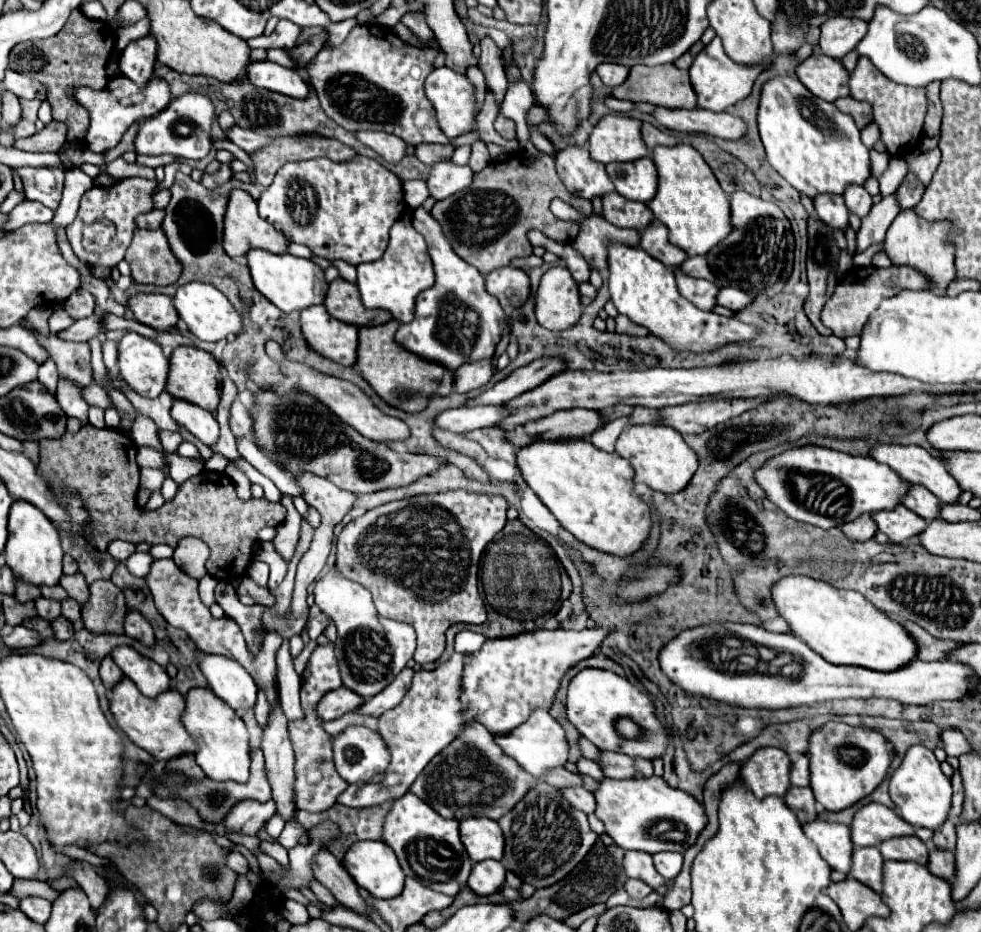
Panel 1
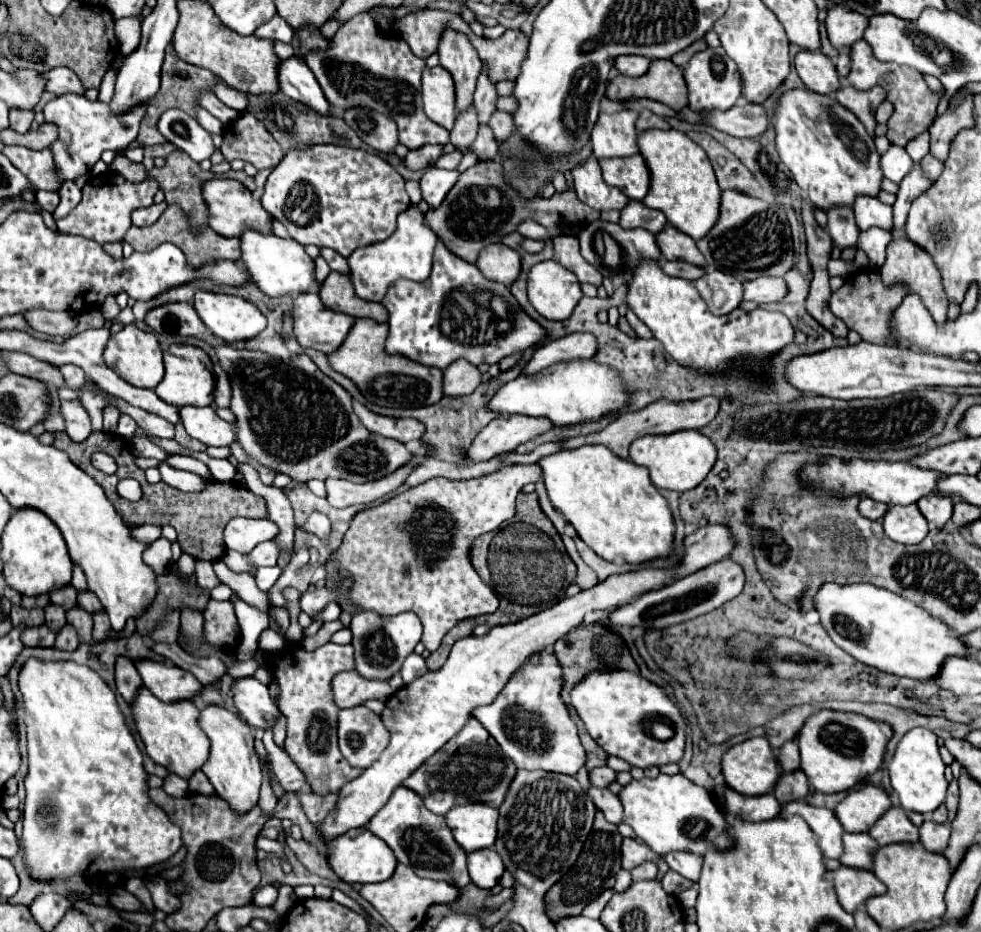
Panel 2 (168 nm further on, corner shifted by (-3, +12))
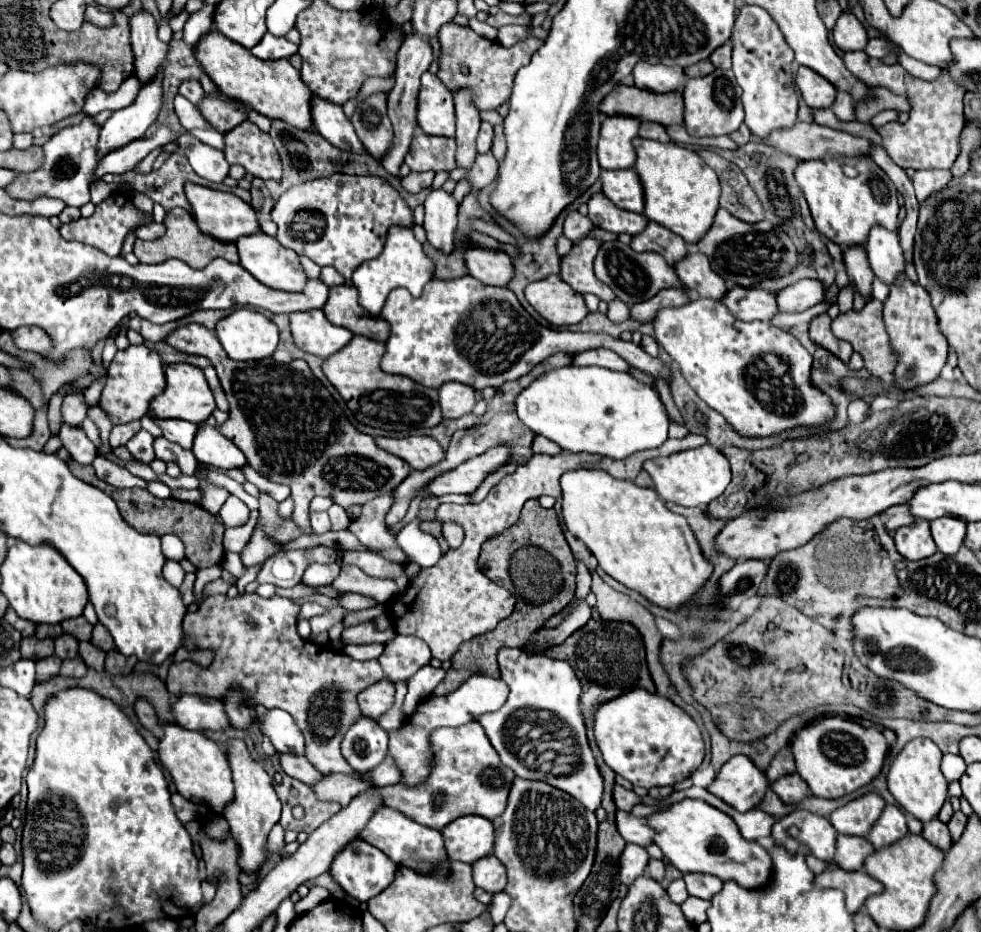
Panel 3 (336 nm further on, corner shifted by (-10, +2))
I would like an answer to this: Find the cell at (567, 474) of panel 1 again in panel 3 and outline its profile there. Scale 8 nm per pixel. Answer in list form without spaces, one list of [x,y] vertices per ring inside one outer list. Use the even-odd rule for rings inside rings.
[[[574,469],[560,477],[562,487],[562,521],[566,529],[586,543],[590,553],[598,559],[598,565],[616,581],[628,589],[638,591],[648,601],[676,609],[678,605],[690,601],[694,593],[704,585],[712,573],[712,565],[702,557],[698,541],[690,531],[682,515],[672,513],[664,501],[658,497],[654,487],[638,487],[634,481],[624,481],[612,477],[608,471],[600,469]]]

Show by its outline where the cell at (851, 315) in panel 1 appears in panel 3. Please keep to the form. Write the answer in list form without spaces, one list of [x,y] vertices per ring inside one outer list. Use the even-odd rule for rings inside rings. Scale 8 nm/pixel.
[[[870,299],[860,311],[846,311],[840,313],[834,321],[832,321],[832,333],[838,339],[844,339],[848,343],[852,343],[854,351],[860,351],[860,355],[864,357],[866,369],[870,375],[876,377],[888,377],[892,375],[896,363],[898,363],[898,353],[892,349],[890,345],[890,337],[882,319],[882,303],[878,299]]]

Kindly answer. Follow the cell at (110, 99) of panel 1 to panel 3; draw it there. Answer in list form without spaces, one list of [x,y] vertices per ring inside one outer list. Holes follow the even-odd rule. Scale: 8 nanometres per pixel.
[[[84,117],[78,125],[60,129],[42,147],[46,155],[44,167],[34,173],[24,173],[24,179],[16,179],[16,183],[10,183],[8,185],[10,195],[20,199],[36,199],[40,195],[50,195],[50,197],[62,199],[66,205],[82,207],[84,203],[90,201],[88,189],[94,177],[94,171],[100,165],[98,137],[100,137],[100,125],[94,121],[94,117]]]

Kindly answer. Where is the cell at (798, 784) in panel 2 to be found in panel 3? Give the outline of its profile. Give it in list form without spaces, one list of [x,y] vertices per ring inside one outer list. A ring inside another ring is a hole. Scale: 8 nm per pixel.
[[[798,773],[786,775],[784,779],[778,779],[772,783],[772,791],[786,803],[786,805],[796,805],[802,799],[810,797],[810,787],[804,783],[804,779]]]

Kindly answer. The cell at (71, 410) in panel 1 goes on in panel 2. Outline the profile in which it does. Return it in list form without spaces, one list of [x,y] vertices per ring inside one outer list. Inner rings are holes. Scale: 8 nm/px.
[[[61,401],[61,415],[65,419],[65,433],[81,443],[91,433],[91,419],[79,401]]]

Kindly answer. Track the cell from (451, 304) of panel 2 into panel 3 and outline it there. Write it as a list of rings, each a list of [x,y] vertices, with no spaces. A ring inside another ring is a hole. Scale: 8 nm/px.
[[[472,275],[452,281],[434,279],[428,283],[428,287],[424,287],[424,293],[418,299],[414,299],[404,289],[396,289],[388,295],[380,317],[390,323],[390,339],[386,341],[386,353],[380,367],[386,373],[408,375],[424,387],[438,389],[446,381],[460,381],[474,389],[500,387],[506,381],[526,375],[536,363],[548,359],[554,353],[574,355],[596,347],[616,351],[632,367],[652,377],[668,377],[668,369],[664,367],[664,363],[658,357],[650,357],[648,353],[644,353],[638,345],[614,339],[604,333],[572,333],[542,327],[526,313],[526,309],[518,303],[516,295],[508,287],[488,287]],[[488,301],[508,303],[510,307],[504,311],[496,309],[492,333],[478,331],[470,321],[472,311]],[[492,341],[496,341],[496,347],[490,345]]]

